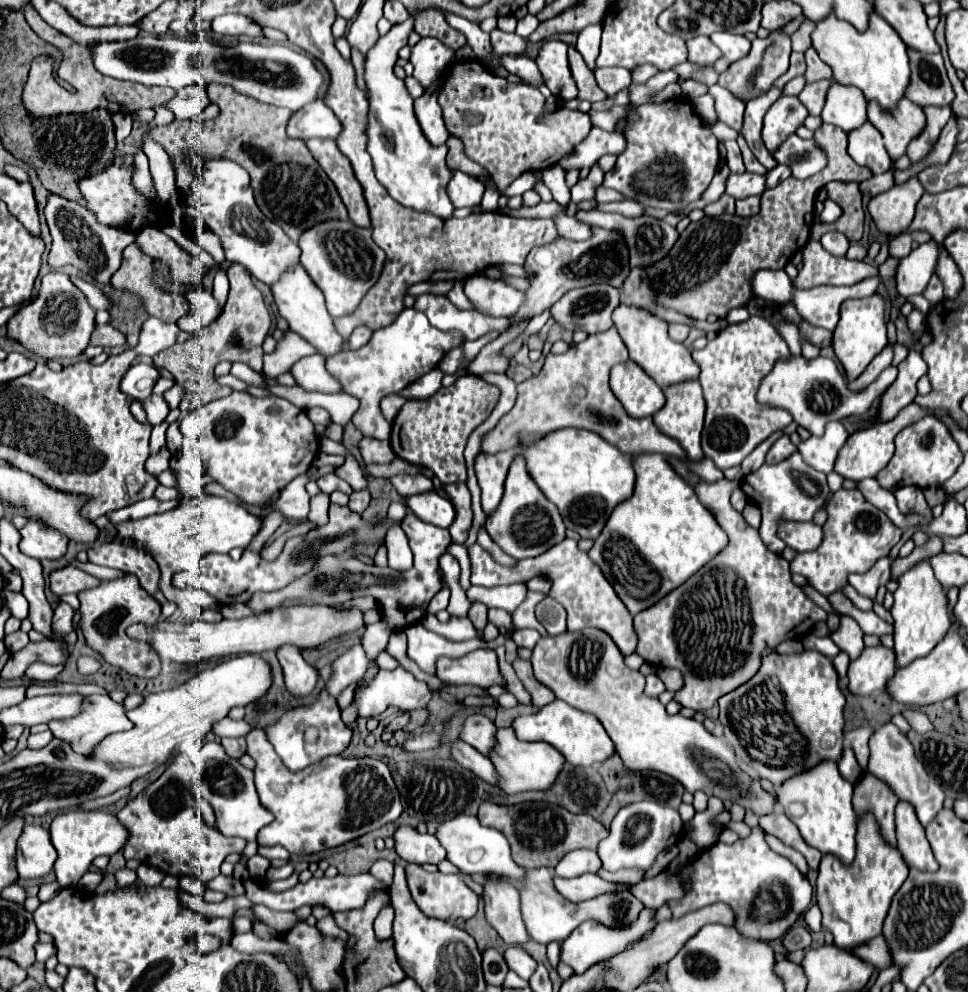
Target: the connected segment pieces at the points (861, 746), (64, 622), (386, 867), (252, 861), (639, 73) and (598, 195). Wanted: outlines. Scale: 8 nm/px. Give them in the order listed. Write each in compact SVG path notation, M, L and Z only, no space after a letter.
M857 728L845 734L845 738L851 738L851 748L855 752L855 758L863 770L867 770L867 760L869 760L869 736L873 734L873 728Z
M59 602L59 606L55 608L55 616L53 616L53 632L55 634L69 634L73 632L73 608L67 602Z
M377 860L377 862L371 866L369 872L371 872L379 882L391 886L391 880L393 880L393 864L391 864L391 862L387 862L387 860Z
M251 856L251 858L247 860L247 866L249 866L249 870L251 870L251 878L253 878L253 880L263 880L263 878L265 878L265 872L267 872L267 868L269 868L271 864L269 864L269 860L263 858L263 856Z
M651 64L639 66L632 71L632 82L643 84L643 82L647 82L647 80L649 80L649 78L654 76L657 72L658 69Z
M599 186L595 188L595 200L597 202L617 202L617 200L623 200L623 196L619 196L619 192L607 190L605 186Z

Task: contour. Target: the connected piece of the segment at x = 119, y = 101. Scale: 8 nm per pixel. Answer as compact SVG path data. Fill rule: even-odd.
M25 4L23 14L25 14L25 20L29 22L29 26L35 30L35 34L41 40L53 44L55 48L59 48L63 52L63 60L61 60L61 66L59 66L59 78L63 78L71 86L75 86L75 90L79 94L81 112L91 112L91 110L97 110L97 108L105 108L109 112L133 114L139 108L155 108L155 106L168 102L176 95L176 92L169 87L163 87L159 90L159 88L150 88L153 86L143 86L143 84L137 84L137 82L123 82L123 80L115 80L115 78L103 76L101 72L95 70L93 60L91 60L91 50L87 46L81 46L81 44L73 42L69 36L65 36L65 34L57 32L55 28L51 28L35 12L35 8L31 8L31 4ZM167 88L169 88L169 92L167 92Z

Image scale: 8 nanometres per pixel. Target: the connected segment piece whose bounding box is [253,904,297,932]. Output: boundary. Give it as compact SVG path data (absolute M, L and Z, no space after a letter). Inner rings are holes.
M261 904L255 906L253 910L267 926L275 928L277 932L283 932L283 930L287 932L291 928L291 924L297 924L297 916L293 912L273 912L273 910L269 910L267 906L261 906Z

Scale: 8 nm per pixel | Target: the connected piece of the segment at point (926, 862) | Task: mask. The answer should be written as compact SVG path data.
M899 802L895 808L895 826L897 826L897 848L903 854L907 866L935 872L939 868L933 858L931 846L925 838L925 828L919 824L911 804Z

